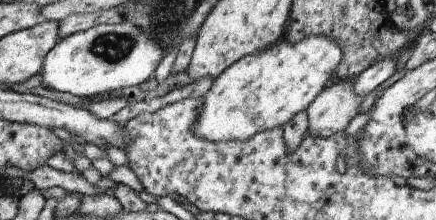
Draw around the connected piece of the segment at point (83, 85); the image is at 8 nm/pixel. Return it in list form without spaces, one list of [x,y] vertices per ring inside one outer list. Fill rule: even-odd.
[[[130,20],[100,24],[58,41],[43,61],[43,82],[56,91],[78,97],[98,97],[120,91],[123,87],[140,85],[154,75],[164,56],[163,45]]]

